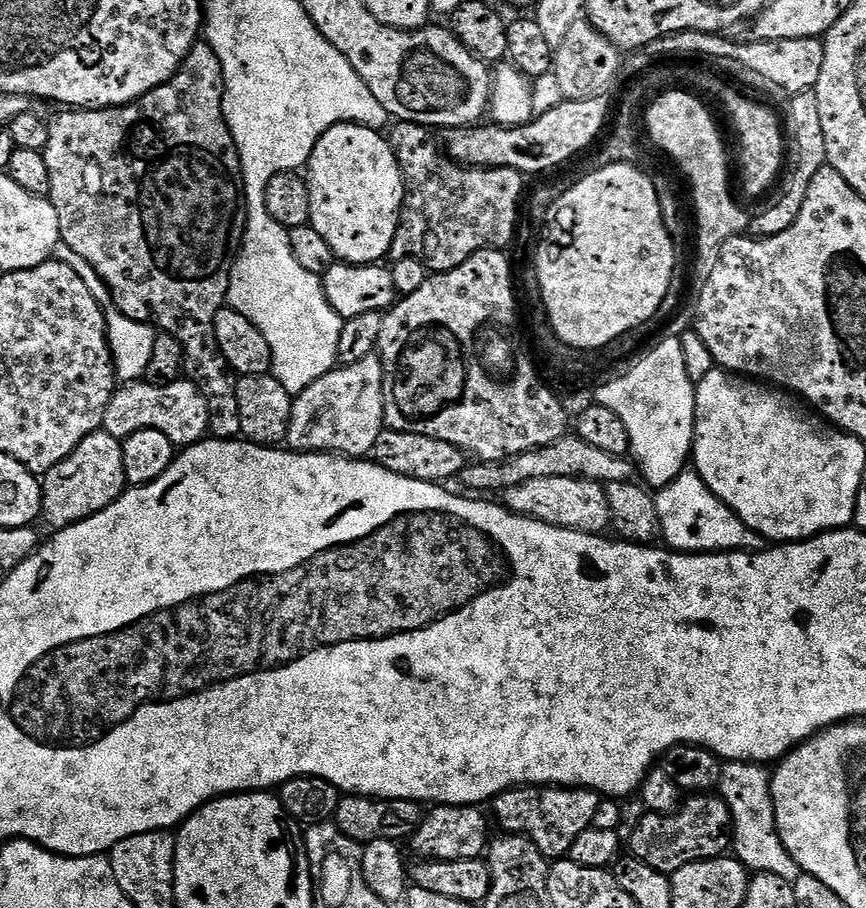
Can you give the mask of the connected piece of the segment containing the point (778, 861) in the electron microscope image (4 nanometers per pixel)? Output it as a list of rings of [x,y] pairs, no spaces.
[[[732,762],[727,765],[724,769],[724,777],[721,780],[720,787],[718,789],[719,795],[724,797],[724,801],[728,804],[728,809],[732,815],[732,835],[734,837],[734,856],[735,859],[739,860],[745,868],[751,870],[753,873],[759,874],[762,872],[773,872],[782,877],[787,877],[789,875],[788,871],[791,870],[792,864],[794,868],[794,857],[785,843],[785,838],[782,835],[781,825],[778,823],[778,805],[774,799],[774,789],[772,786],[772,778],[769,769],[763,764],[754,764],[751,762]]]

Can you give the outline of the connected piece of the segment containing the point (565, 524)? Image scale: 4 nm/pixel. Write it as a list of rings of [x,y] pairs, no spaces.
[[[580,476],[570,478],[534,478],[516,488],[509,488],[502,496],[503,503],[522,516],[533,516],[535,520],[546,520],[560,528],[574,528],[579,532],[603,533],[607,524],[613,523],[612,506],[608,501],[607,487],[598,480],[583,480]]]

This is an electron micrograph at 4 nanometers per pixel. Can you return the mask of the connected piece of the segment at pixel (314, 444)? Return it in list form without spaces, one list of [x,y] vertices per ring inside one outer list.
[[[375,355],[362,358],[353,364],[344,364],[318,378],[306,390],[302,390],[293,401],[292,422],[288,427],[287,447],[306,452],[334,452],[342,456],[364,458],[372,451],[378,438],[386,431],[384,424],[384,396],[386,400],[386,380],[376,376]]]

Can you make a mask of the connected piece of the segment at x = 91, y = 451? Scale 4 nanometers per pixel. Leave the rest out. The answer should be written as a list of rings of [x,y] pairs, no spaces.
[[[106,431],[91,432],[85,440],[58,466],[54,466],[42,476],[42,516],[53,524],[53,529],[69,528],[82,522],[110,506],[129,487],[128,474],[124,465],[124,445],[117,437]]]

